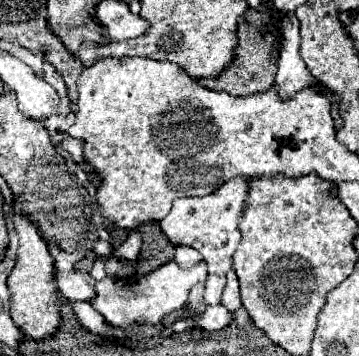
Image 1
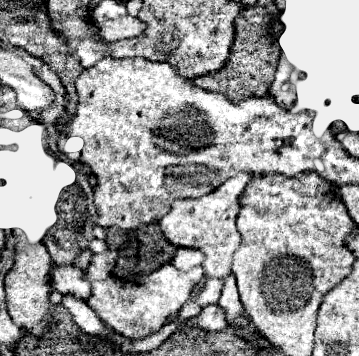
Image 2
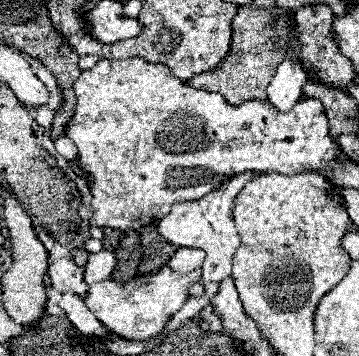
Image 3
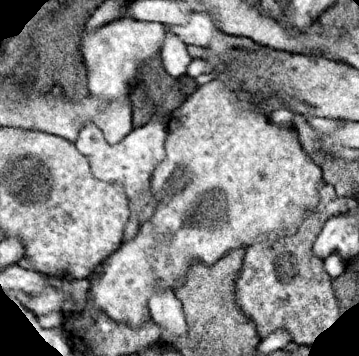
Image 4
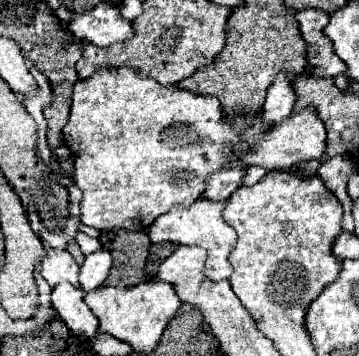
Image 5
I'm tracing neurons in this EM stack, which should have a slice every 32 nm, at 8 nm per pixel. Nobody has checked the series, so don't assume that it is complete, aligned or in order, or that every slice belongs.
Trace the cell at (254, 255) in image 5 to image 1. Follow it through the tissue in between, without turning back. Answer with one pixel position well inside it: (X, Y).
(297, 245)

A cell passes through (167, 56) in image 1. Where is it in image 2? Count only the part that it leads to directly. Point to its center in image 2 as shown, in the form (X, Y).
(190, 23)

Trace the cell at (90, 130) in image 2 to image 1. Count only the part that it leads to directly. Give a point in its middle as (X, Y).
(153, 134)

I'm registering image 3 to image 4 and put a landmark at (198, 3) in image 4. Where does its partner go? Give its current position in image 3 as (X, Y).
(43, 289)

